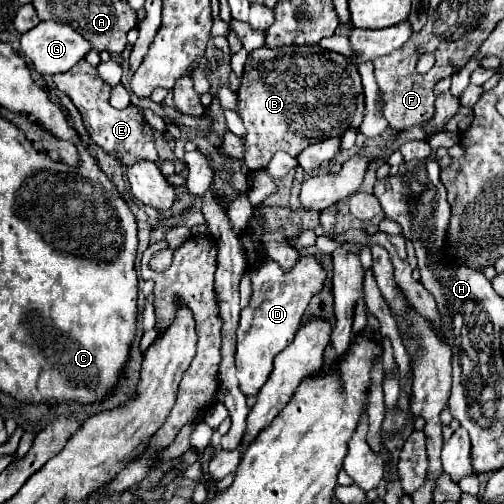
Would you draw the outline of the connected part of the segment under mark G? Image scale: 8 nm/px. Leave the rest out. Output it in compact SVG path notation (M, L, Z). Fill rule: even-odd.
M39 22L21 36L21 50L41 74L59 74L73 68L93 46L69 24Z

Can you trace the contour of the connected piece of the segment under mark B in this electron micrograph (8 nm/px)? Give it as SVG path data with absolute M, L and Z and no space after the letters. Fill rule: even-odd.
M289 46L289 48L259 48L247 58L245 74L239 88L239 114L247 128L245 164L249 170L267 168L277 150L287 150L293 158L311 142L337 138L345 130L359 130L365 116L365 94L357 66L351 66L345 56L323 50L321 46Z

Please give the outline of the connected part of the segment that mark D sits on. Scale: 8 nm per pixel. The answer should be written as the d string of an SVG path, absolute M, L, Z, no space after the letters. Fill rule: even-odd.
M315 256L299 258L291 272L283 272L273 260L265 260L249 272L253 282L251 304L241 310L241 320L237 328L237 378L239 388L245 396L257 396L273 370L273 358L293 342L297 328L301 326L307 304L315 294L325 288L327 270Z

